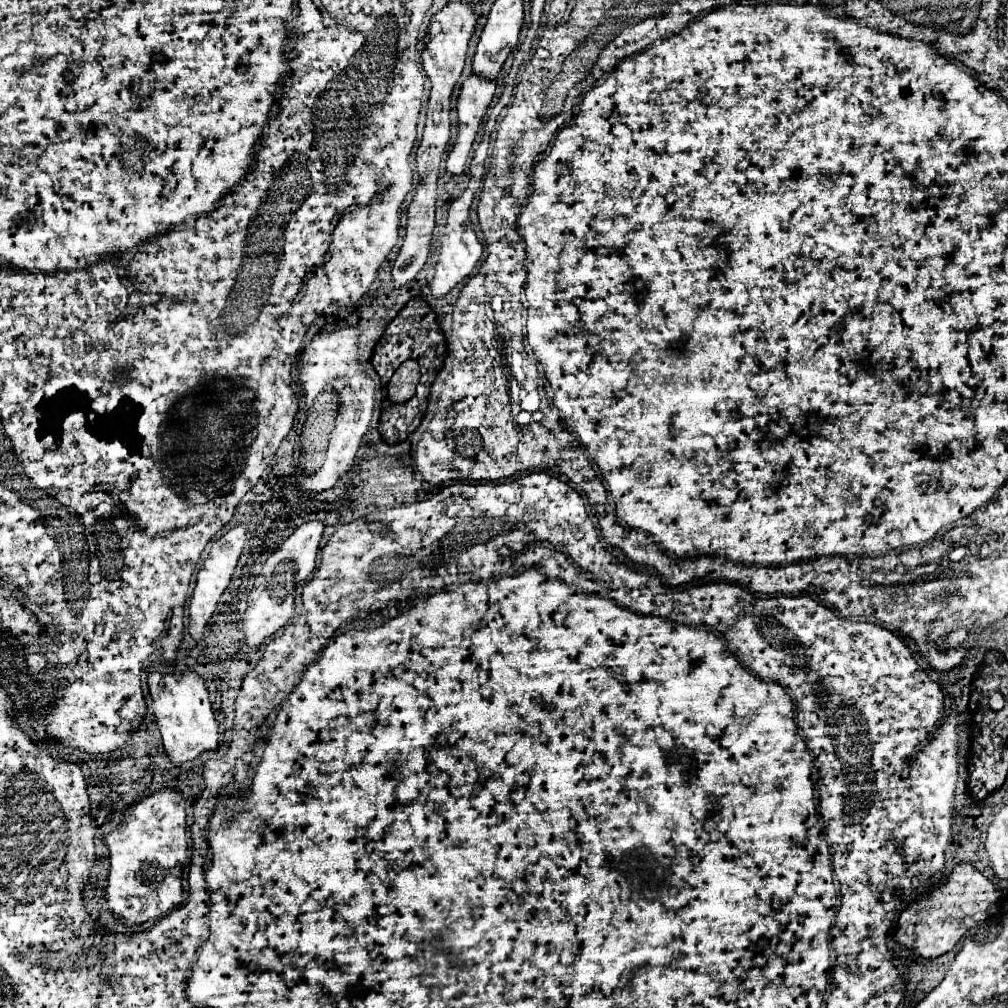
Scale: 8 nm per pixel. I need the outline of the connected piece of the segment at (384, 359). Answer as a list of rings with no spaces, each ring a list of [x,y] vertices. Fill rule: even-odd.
[[[414,297],[398,315],[396,319],[388,325],[386,333],[382,335],[380,343],[374,349],[374,357],[372,357],[372,365],[376,369],[376,373],[382,379],[382,385],[386,385],[392,377],[392,373],[408,359],[418,361],[420,365],[420,373],[422,375],[430,375],[430,371],[440,371],[446,359],[446,339],[440,331],[438,325],[438,317],[436,313],[420,299]]]

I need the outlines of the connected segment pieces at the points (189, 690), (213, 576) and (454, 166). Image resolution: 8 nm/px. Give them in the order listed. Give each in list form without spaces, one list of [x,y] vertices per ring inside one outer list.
[[[184,671],[182,675],[150,673],[148,687],[152,695],[156,725],[162,733],[164,751],[176,767],[182,767],[184,763],[196,759],[204,751],[218,751],[220,747],[218,723],[210,709],[204,681],[196,673],[190,673],[190,671]]]
[[[236,525],[234,529],[230,529],[228,533],[224,533],[218,541],[212,543],[212,551],[210,551],[210,557],[204,561],[202,569],[198,571],[198,579],[196,579],[196,587],[194,587],[194,593],[192,593],[192,599],[190,599],[190,623],[188,623],[188,631],[190,635],[194,637],[194,641],[200,641],[202,639],[202,633],[220,601],[220,595],[228,589],[230,581],[232,581],[232,575],[234,575],[234,569],[238,565],[238,559],[242,555],[242,547],[246,543],[246,531],[242,525]]]
[[[472,75],[462,83],[456,111],[458,111],[458,137],[454,149],[448,155],[446,169],[450,175],[460,175],[464,171],[468,153],[480,129],[482,117],[494,97],[494,81]]]

